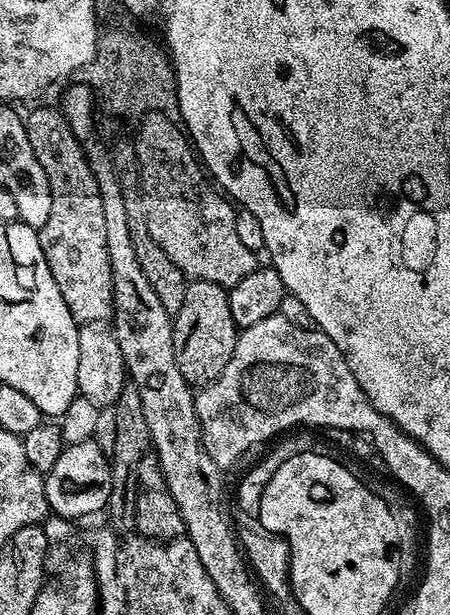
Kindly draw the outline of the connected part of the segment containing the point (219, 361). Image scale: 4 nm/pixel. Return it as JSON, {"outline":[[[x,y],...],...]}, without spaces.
{"outline":[[[210,280],[189,281],[182,308],[172,318],[174,360],[189,386],[203,388],[224,371],[226,364],[230,364],[230,356],[234,356],[237,333],[234,316],[230,316],[228,290],[210,284]]]}

